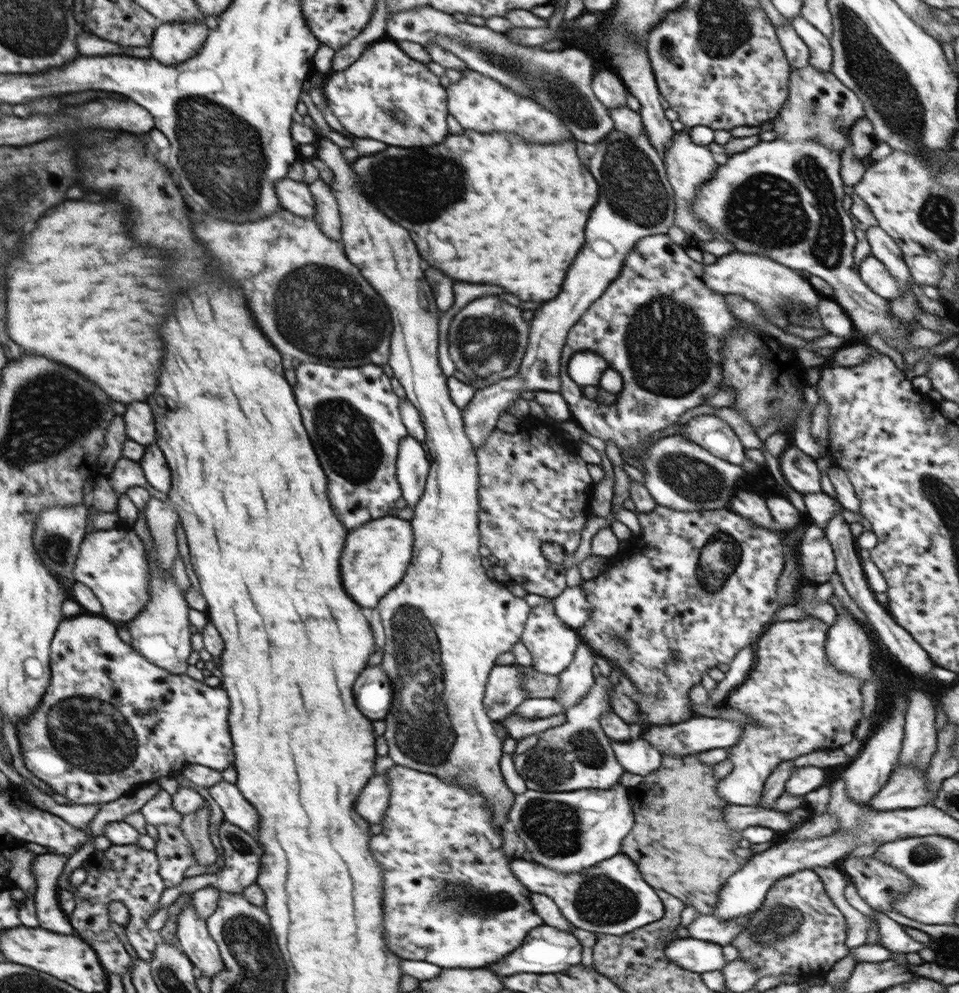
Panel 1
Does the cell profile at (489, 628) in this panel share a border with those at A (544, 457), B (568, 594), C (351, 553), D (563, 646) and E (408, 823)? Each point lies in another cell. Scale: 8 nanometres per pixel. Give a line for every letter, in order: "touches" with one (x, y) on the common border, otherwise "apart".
A: touches (477, 496)
B: apart
C: touches (407, 563)
D: touches (523, 624)
E: touches (458, 783)

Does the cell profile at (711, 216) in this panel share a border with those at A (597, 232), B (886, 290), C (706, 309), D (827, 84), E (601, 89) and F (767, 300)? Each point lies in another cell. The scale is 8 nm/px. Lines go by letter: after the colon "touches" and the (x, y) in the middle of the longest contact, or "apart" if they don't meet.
A: apart
B: touches (869, 287)
C: apart
D: touches (811, 139)
E: apart
F: touches (768, 257)

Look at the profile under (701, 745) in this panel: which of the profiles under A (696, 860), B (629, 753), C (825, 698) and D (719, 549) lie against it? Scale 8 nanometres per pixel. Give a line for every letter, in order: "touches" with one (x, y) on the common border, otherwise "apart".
A: touches (678, 756)
B: touches (651, 745)
C: touches (738, 739)
D: touches (674, 723)

